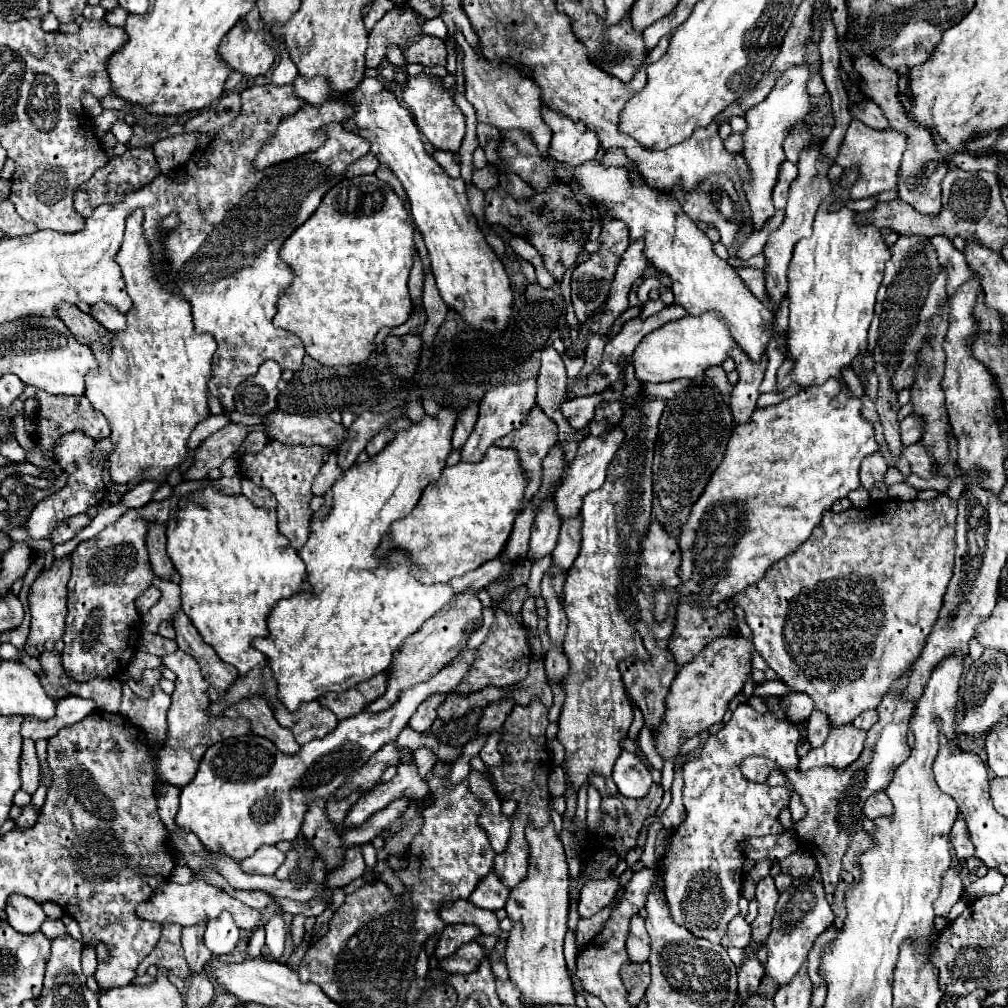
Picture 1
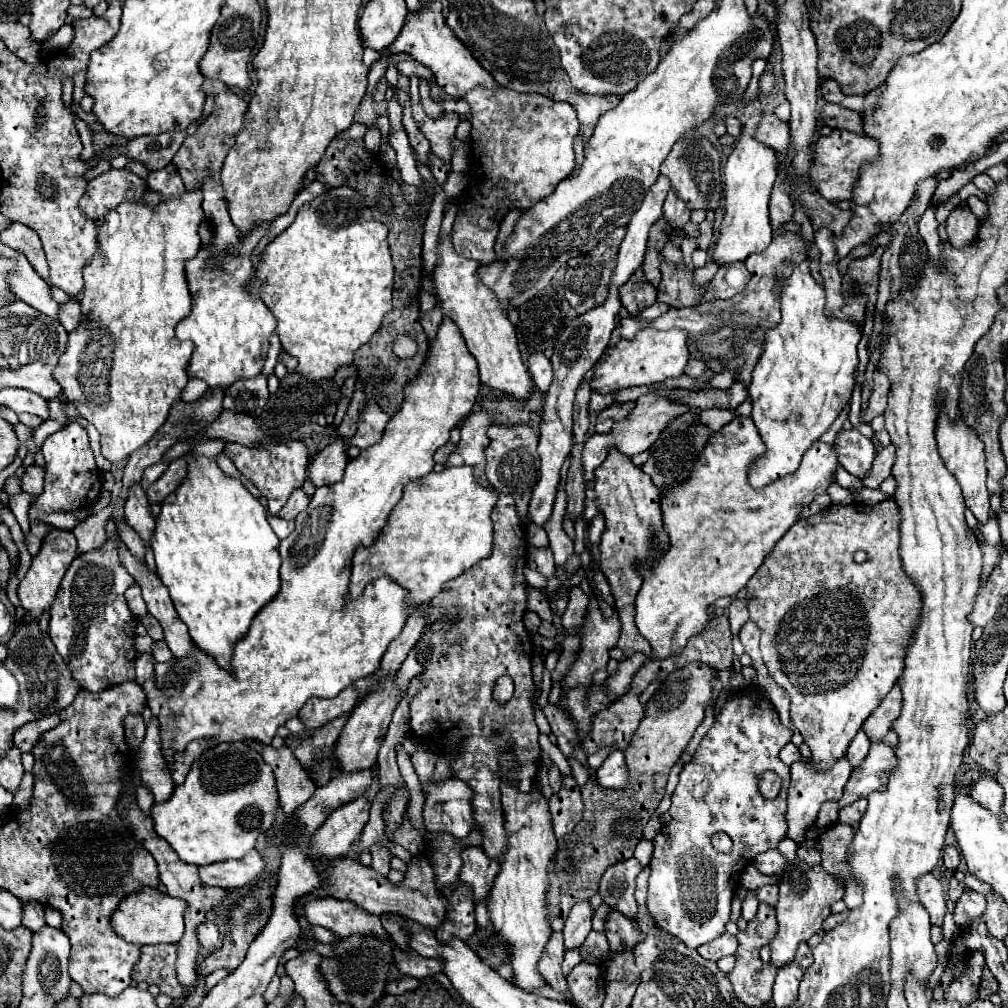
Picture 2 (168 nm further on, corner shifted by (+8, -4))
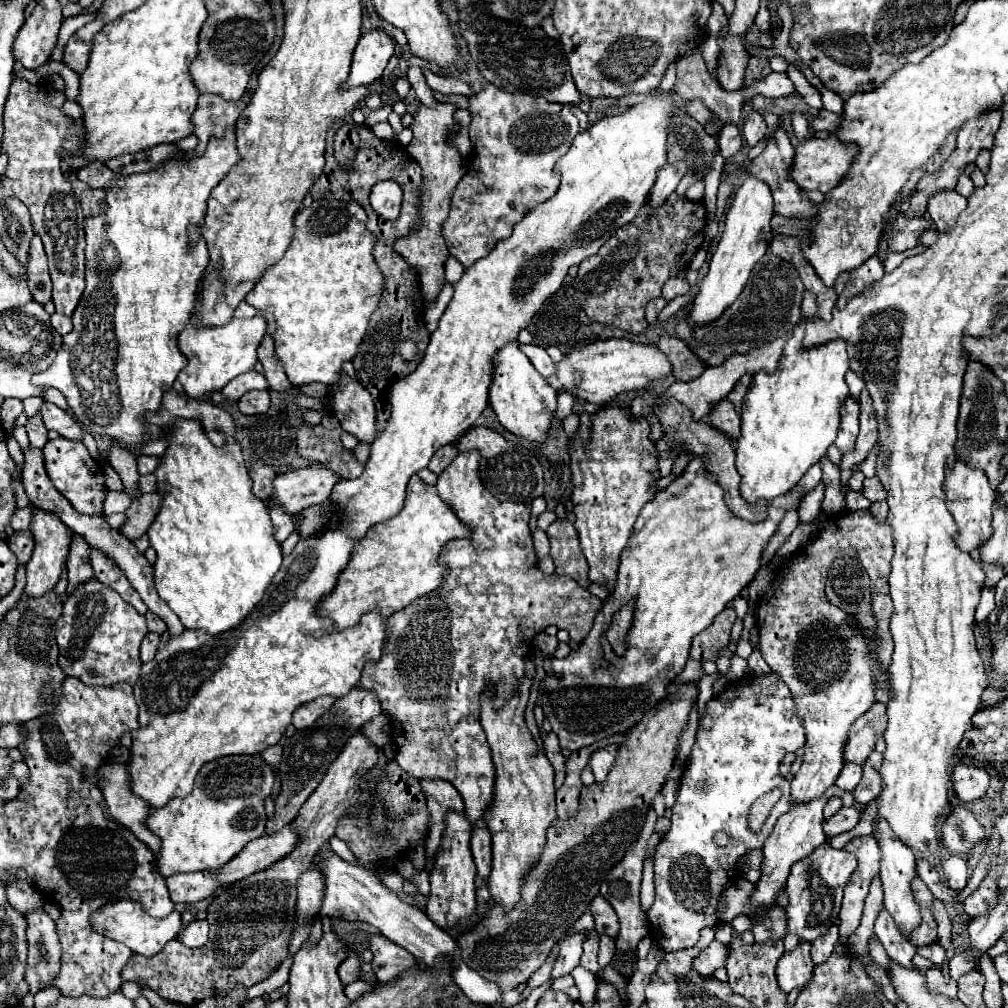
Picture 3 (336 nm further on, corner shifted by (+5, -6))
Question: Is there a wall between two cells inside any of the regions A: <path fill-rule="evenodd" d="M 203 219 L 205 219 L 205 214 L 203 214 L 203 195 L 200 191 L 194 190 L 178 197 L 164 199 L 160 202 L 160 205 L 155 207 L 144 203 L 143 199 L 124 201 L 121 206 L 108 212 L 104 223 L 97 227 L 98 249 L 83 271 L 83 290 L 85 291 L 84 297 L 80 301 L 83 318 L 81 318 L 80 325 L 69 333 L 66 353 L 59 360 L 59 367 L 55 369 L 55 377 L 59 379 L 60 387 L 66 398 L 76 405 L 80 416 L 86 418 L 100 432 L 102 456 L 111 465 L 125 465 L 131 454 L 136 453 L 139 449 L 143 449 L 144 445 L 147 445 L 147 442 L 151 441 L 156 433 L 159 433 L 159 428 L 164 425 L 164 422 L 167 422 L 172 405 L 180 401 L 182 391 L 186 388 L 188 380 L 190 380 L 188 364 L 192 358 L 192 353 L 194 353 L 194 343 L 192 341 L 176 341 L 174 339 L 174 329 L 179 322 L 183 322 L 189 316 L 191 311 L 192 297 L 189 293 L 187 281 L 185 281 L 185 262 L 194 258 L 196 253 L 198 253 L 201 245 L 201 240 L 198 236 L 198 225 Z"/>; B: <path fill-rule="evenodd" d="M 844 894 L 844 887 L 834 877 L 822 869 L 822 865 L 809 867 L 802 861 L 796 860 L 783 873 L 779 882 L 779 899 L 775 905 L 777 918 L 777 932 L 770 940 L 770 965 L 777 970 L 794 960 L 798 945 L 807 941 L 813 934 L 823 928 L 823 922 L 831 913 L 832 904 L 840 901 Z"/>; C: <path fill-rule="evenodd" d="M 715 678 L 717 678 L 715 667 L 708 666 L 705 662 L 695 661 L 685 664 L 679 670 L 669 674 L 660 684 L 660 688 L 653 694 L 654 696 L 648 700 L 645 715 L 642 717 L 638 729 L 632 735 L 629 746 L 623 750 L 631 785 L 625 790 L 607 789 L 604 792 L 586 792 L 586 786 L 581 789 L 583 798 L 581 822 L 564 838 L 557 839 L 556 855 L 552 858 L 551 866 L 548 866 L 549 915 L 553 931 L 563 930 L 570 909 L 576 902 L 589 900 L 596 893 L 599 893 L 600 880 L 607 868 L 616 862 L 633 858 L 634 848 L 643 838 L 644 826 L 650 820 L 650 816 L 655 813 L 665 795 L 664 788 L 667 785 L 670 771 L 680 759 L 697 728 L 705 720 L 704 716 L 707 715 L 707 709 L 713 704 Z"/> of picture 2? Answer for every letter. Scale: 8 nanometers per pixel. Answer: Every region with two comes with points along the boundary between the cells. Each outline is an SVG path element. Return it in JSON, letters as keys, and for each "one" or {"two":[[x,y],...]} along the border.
{"A":"one","B":"one","C":"one"}

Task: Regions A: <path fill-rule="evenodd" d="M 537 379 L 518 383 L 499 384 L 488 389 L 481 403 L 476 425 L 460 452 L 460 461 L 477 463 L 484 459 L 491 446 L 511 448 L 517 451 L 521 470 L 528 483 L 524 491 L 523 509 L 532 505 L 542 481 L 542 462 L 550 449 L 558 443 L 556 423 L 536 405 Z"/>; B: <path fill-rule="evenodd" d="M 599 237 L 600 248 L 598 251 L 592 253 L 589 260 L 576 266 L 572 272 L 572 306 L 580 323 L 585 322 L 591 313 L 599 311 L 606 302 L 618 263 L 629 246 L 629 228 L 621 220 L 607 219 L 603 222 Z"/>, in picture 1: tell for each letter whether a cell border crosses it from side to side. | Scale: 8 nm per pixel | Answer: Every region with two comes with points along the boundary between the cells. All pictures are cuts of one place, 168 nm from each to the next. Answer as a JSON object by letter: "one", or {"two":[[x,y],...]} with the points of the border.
{"A":{"two":[[535,405],[527,412],[524,423],[518,429],[498,438],[493,444]]},"B":"one"}

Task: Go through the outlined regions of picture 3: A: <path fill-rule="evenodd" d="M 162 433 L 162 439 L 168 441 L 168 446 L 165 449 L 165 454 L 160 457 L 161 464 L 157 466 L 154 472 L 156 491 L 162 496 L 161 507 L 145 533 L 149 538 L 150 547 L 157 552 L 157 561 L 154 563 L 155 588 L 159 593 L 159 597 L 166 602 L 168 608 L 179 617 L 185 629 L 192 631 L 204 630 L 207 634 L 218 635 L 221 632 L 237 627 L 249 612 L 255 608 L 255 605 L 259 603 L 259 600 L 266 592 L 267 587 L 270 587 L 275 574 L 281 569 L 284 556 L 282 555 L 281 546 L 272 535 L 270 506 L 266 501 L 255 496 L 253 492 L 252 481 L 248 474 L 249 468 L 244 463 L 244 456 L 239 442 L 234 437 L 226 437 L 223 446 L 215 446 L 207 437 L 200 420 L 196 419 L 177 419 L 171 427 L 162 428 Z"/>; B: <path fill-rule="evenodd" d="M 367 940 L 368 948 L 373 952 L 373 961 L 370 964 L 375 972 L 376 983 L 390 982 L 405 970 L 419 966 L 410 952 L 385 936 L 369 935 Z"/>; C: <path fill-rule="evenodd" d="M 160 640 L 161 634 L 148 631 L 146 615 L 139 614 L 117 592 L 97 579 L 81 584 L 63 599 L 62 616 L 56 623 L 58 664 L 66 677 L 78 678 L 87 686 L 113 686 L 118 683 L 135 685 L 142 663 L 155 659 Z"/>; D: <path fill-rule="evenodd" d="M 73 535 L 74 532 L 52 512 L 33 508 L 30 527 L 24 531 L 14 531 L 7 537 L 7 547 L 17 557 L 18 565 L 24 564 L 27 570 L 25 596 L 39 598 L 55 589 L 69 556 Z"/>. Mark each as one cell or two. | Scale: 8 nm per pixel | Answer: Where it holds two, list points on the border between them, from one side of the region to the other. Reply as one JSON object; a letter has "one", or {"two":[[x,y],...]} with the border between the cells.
{"A":"one","B":"one","C":{"two":[[147,630],[139,646],[139,657],[142,662]]},"D":{"two":[[28,528],[33,538],[33,548],[26,565]]}}

